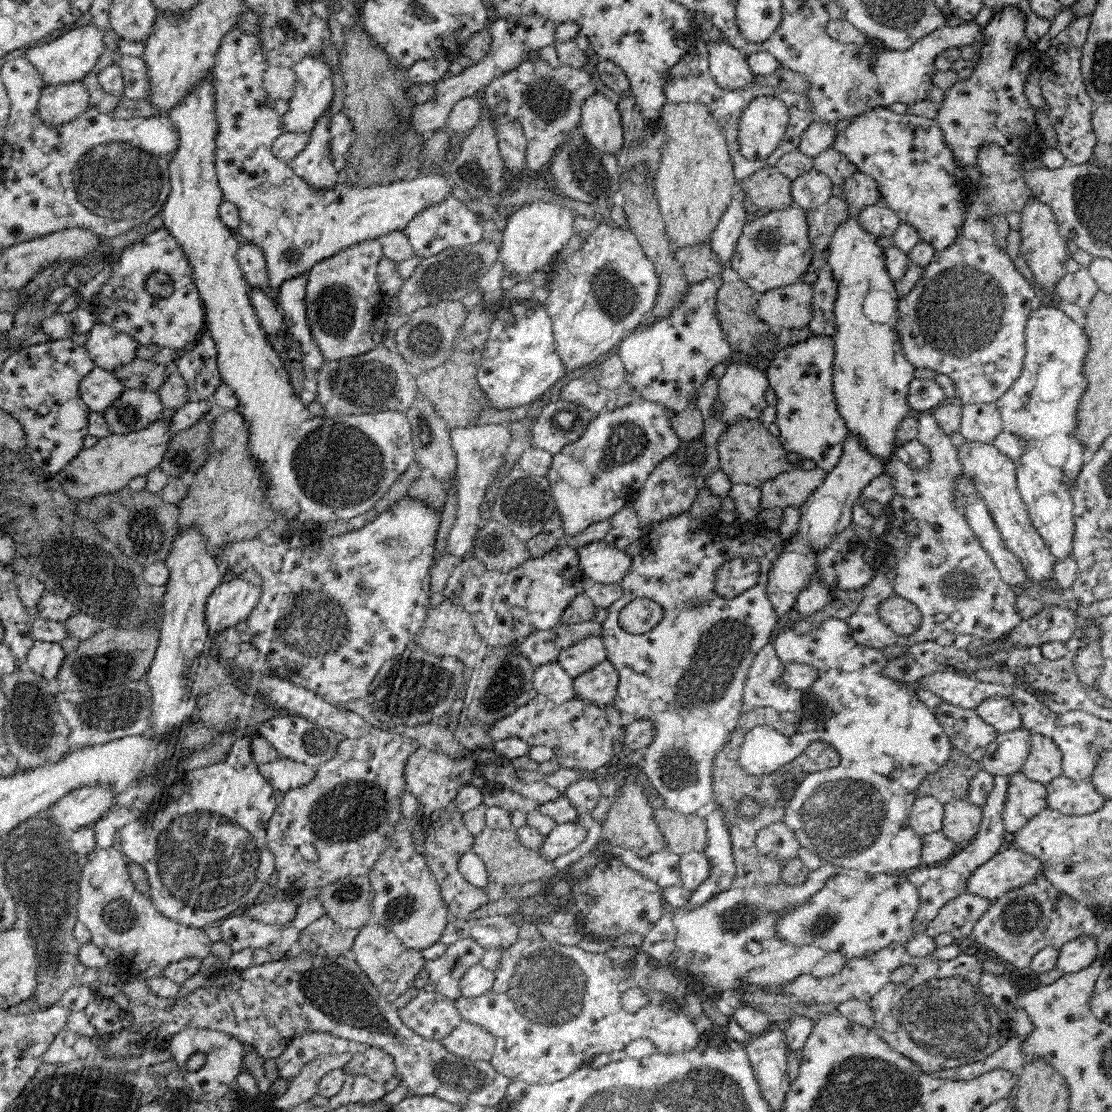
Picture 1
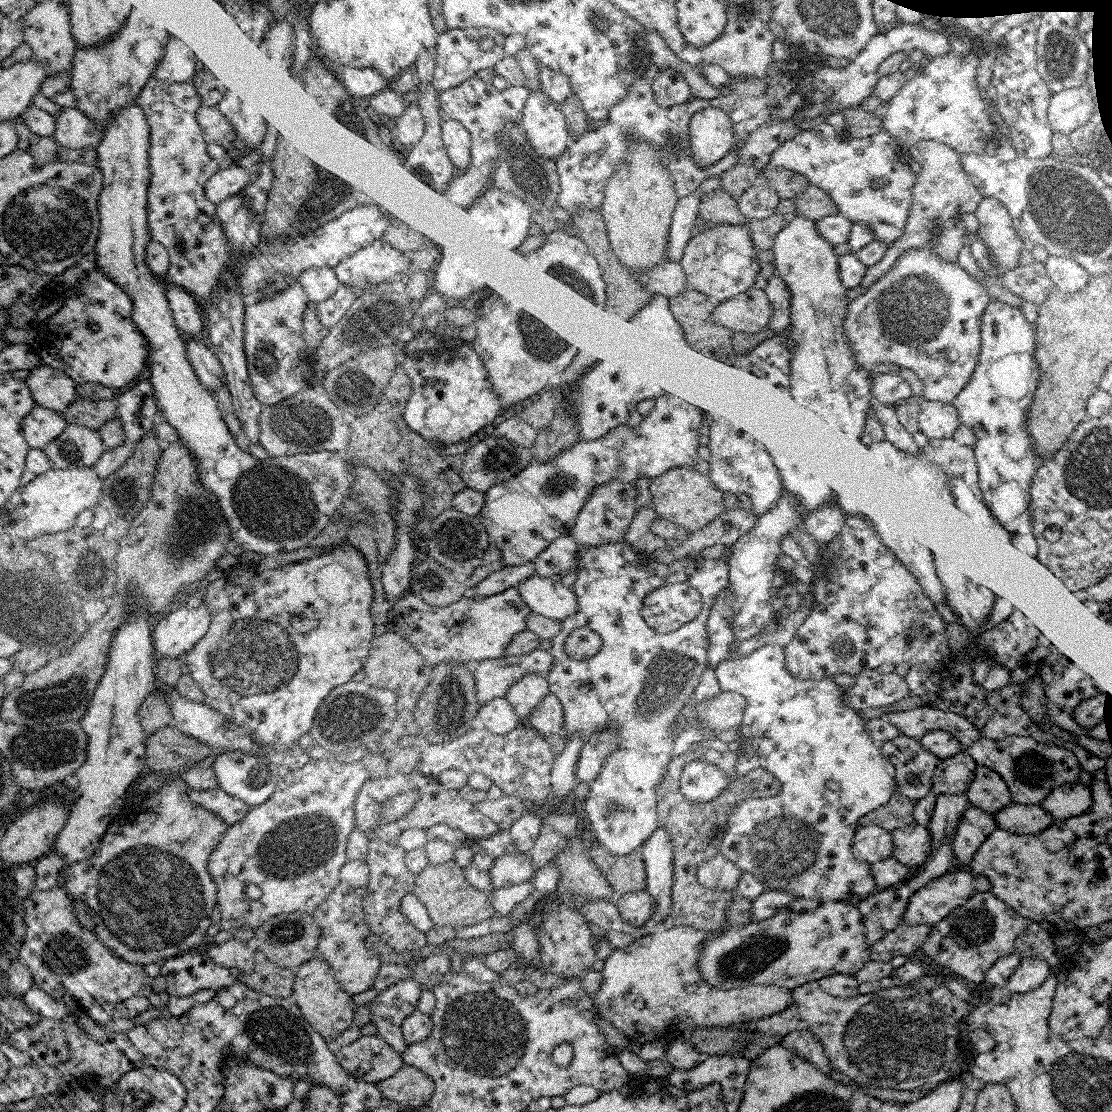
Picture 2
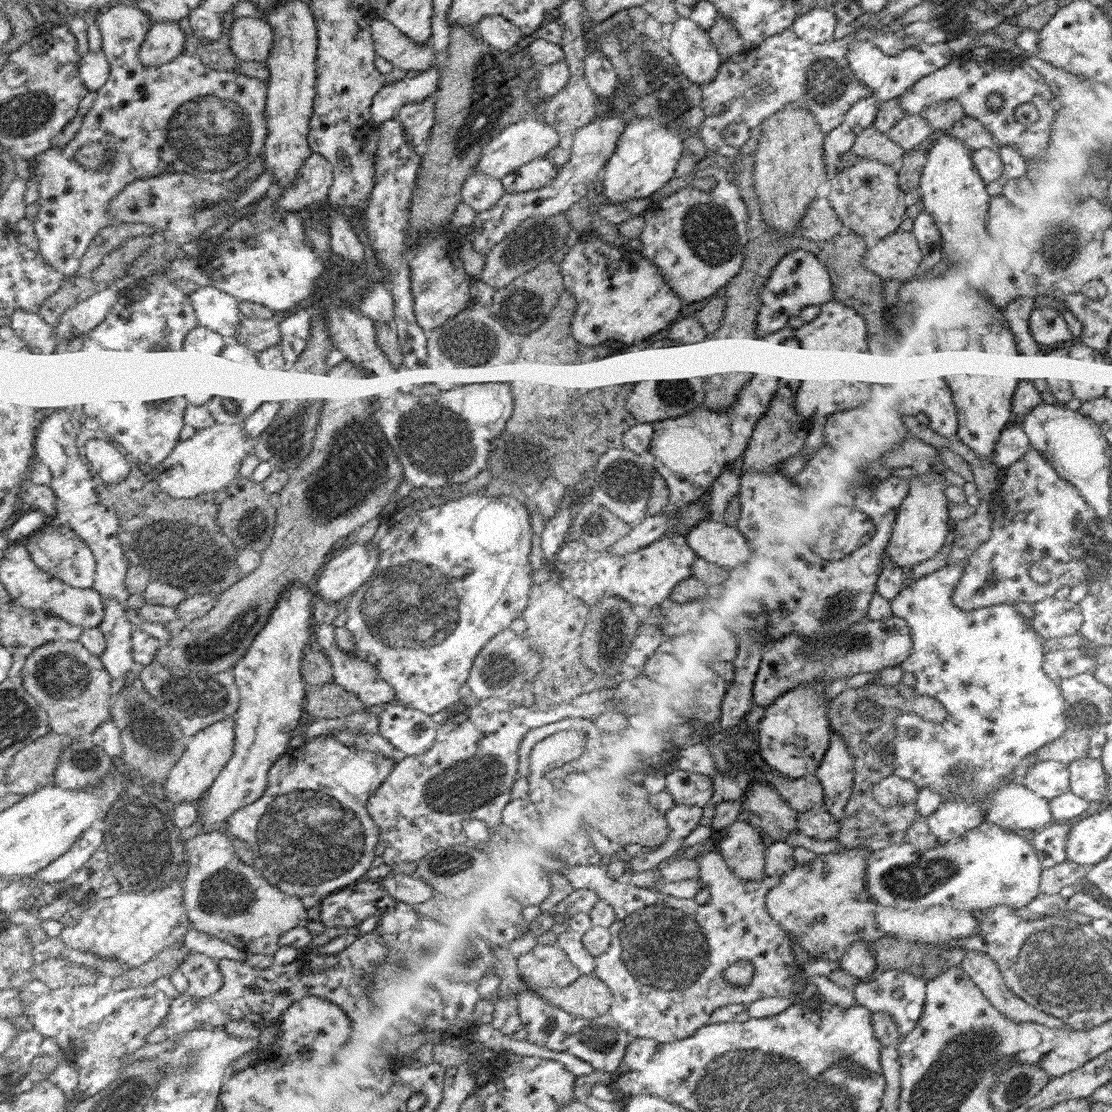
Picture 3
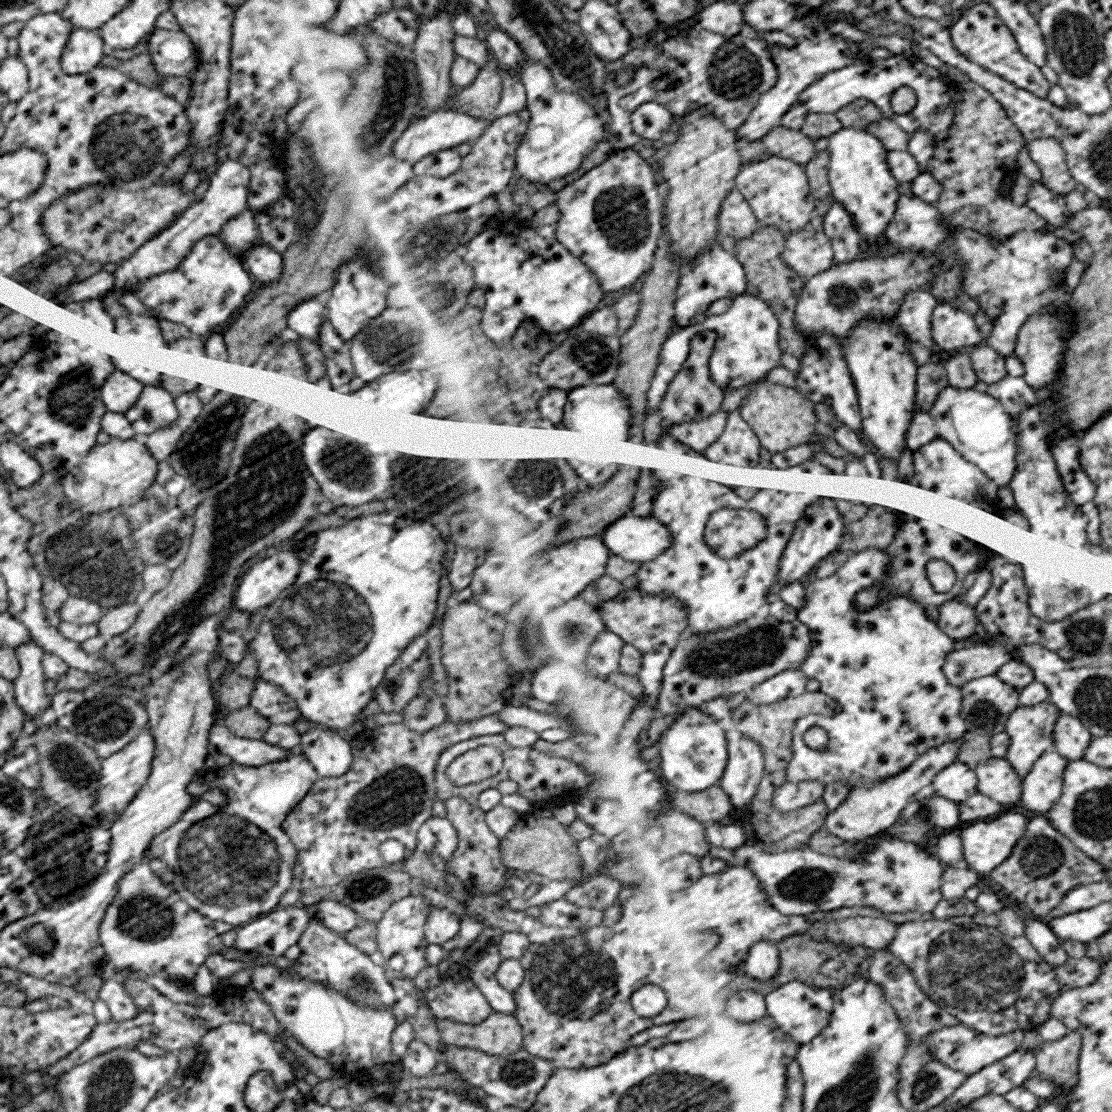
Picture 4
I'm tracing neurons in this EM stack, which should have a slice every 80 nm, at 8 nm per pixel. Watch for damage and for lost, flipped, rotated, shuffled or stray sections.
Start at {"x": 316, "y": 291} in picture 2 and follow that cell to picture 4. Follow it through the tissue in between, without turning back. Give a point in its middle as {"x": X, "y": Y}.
{"x": 387, "y": 176}

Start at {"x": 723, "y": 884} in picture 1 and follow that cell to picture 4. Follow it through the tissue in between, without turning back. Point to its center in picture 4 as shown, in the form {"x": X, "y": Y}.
{"x": 747, "y": 767}

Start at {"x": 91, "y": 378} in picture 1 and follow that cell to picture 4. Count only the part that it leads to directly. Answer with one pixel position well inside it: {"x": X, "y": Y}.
{"x": 120, "y": 394}

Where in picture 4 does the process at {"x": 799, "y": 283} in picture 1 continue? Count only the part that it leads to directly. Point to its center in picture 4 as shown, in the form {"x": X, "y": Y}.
{"x": 807, "y": 253}

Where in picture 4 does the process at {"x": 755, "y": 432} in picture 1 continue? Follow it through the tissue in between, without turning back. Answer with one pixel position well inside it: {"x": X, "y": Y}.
{"x": 782, "y": 419}

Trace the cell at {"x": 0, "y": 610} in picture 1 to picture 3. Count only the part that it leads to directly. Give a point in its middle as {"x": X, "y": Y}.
{"x": 118, "y": 630}

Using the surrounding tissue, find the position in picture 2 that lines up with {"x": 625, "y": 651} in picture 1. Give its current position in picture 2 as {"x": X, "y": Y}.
{"x": 568, "y": 680}

